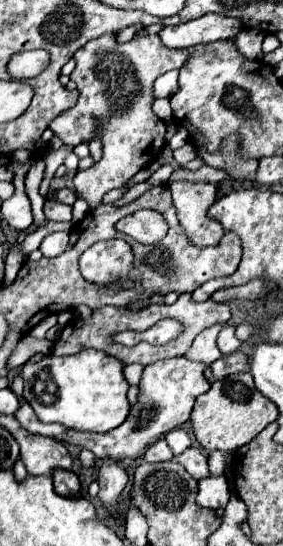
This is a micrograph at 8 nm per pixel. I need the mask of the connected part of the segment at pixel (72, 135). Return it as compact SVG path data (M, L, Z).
M112 34L86 42L76 54L76 68L70 78L78 84L78 104L54 120L52 130L66 146L88 144L94 130L102 134L102 160L84 172L76 172L74 186L80 198L86 198L90 208L100 206L100 200L112 188L124 186L148 162L156 160L166 144L166 124L152 112L154 80L186 62L186 50L170 50L162 46L158 34L134 36L130 42L118 44Z

